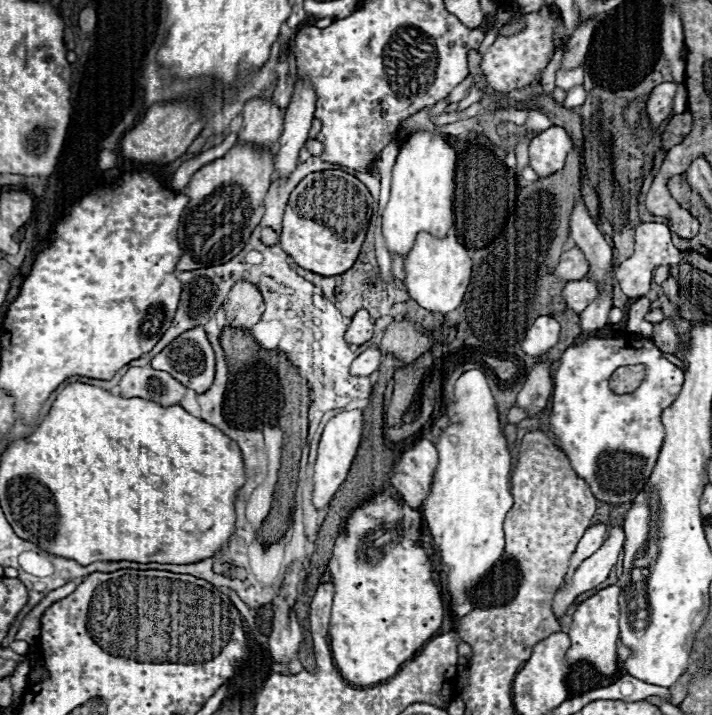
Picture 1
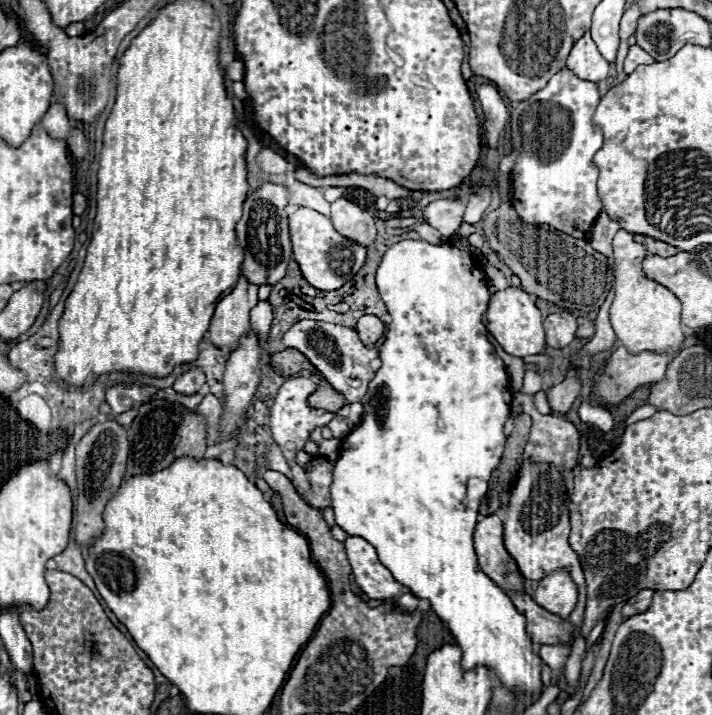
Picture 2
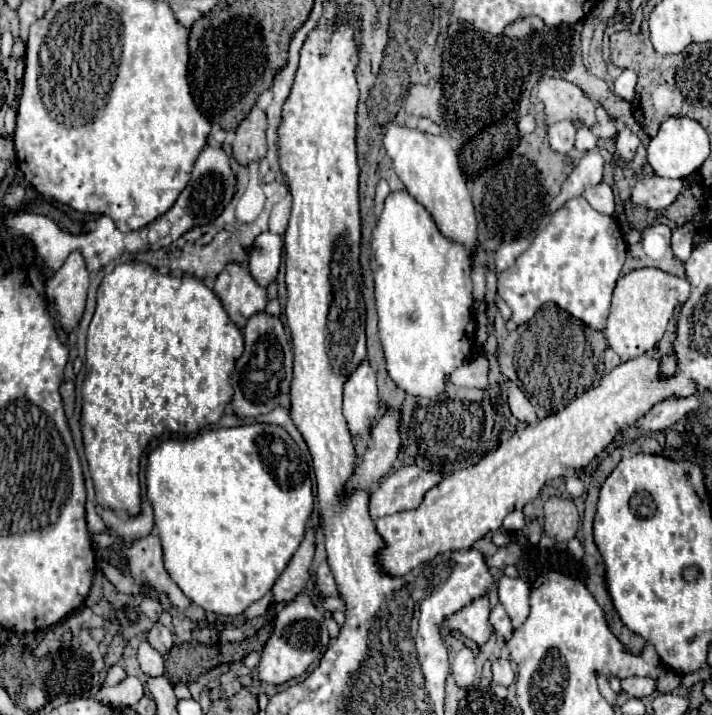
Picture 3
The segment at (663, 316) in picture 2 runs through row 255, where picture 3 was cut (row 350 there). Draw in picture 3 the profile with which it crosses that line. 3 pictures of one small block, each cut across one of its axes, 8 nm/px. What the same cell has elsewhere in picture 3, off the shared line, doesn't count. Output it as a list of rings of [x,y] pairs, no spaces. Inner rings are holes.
[[[638,268],[628,272],[616,282],[612,294],[612,308],[608,316],[608,326],[604,330],[608,346],[620,356],[622,362],[634,360],[644,352],[652,350],[656,342],[664,336],[676,304],[682,304],[688,296],[690,296],[690,282],[680,280],[664,270]]]

